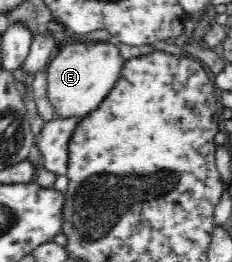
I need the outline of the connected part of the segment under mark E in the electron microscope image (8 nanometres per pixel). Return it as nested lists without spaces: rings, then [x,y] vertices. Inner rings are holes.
[[[112,41],[88,44],[70,42],[60,46],[46,68],[48,70],[48,99],[54,108],[55,118],[84,118],[88,112],[94,112],[120,80],[124,64],[118,48]]]

